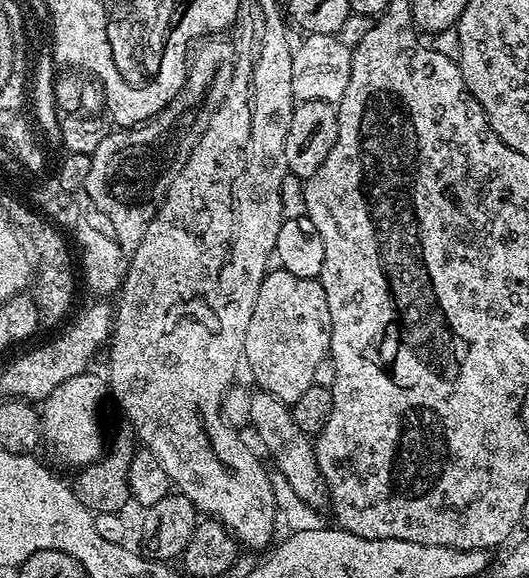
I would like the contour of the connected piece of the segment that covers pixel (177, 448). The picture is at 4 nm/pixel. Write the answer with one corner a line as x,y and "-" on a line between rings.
235,87
235,95
225,93
225,97
221,101
221,105
217,109
217,113
213,113
213,117
209,121
209,125
205,129
205,133
197,141
197,145
193,149
193,153
189,157
189,161
185,161
185,165
181,169
181,173
177,173
177,177
173,181
173,185
170,189
167,190
167,196
163,198
162,203
158,204
157,210
148,218
147,228
145,233
141,237
141,245
137,245
137,253
133,253
133,261
129,265
127,270
127,276
123,279
123,285
121,290
118,292
117,306
114,308
114,331
110,336
109,340
109,350
111,349
111,368
108,369
107,373
105,372
106,378
109,380
109,395
112,399
115,398
119,402
119,407
124,411
126,422
132,423
135,427
135,433
138,439
138,442
142,444
146,450
153,453
153,457
157,457
161,461
161,469
165,469
165,473
171,478
172,488
178,494
183,495
188,499
188,501
194,505
196,512
202,513
204,516
210,517
212,519
218,519
232,535
235,536
236,540
244,548
247,547
263,547
271,539
271,534
275,531
275,523
277,525
277,512
274,503
274,493
273,487
271,485
272,478
267,477
267,471
263,467
255,467
259,463
259,459
255,456
256,448
246,443
245,440
239,439
240,432
236,428
232,427
230,424
223,419
222,401
225,397
228,390
230,390
232,384
236,382
237,377
235,374
238,373
239,367
241,371
241,360
243,359
243,346
245,345
245,329
249,329
249,315
253,313
253,305
257,301
257,289
261,289
261,281
268,273
269,264
267,262
272,262
274,253
275,253
275,242
277,241
277,233
279,232
279,227
283,224
285,218
285,212
283,212
283,178
288,178
289,172
287,166
285,165
285,133
289,129
289,121
291,120
291,114
295,111
295,104
297,100
295,94
293,93
293,87

